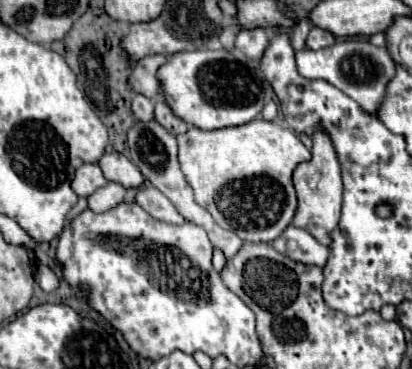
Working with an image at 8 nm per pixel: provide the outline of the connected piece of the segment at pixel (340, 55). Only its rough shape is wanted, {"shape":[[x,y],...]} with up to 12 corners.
{"shape":[[368,41],[296,51],[324,79],[374,113],[396,63]]}

